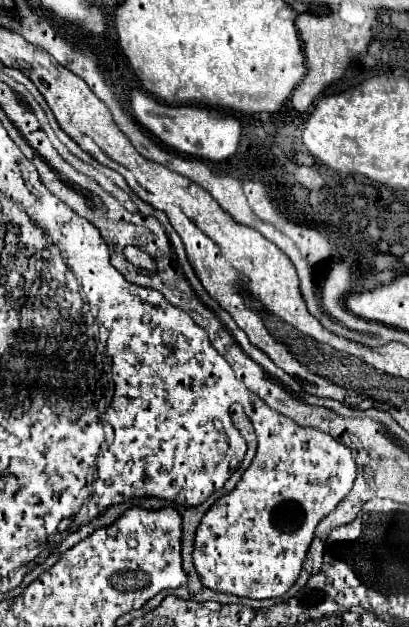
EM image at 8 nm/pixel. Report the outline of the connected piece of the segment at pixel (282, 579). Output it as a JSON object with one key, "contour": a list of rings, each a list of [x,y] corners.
{"contour":[[[268,406],[266,412],[270,412],[270,416],[250,416],[258,436],[258,452],[250,468],[246,468],[236,488],[218,498],[204,514],[194,542],[194,566],[206,588],[256,600],[280,598],[292,588],[302,570],[316,524],[338,506],[356,478],[356,464],[348,446],[316,428],[298,426]]]}

